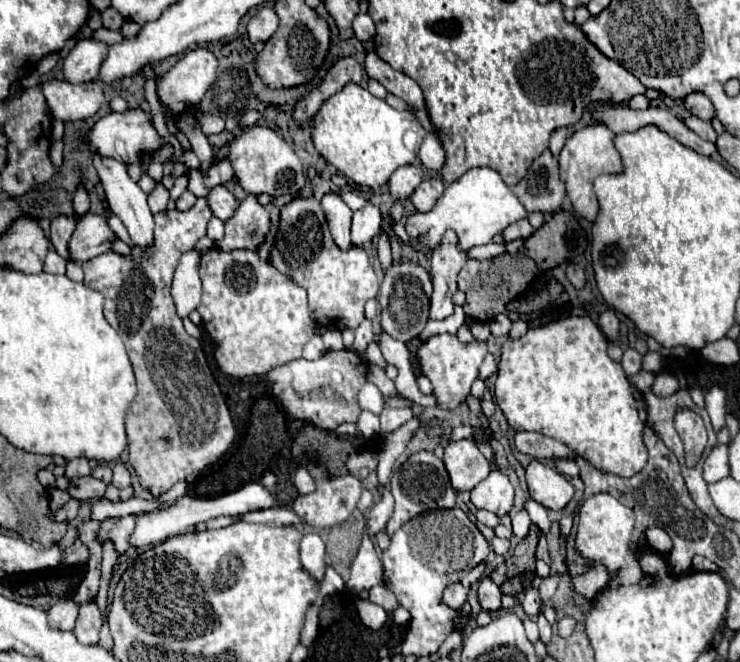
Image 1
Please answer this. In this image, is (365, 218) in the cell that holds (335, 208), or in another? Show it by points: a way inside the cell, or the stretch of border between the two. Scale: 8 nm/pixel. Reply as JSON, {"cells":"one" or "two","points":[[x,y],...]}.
{"cells":"two","points":[[354,212],[352,217],[351,240],[353,241],[353,244],[355,246]]}

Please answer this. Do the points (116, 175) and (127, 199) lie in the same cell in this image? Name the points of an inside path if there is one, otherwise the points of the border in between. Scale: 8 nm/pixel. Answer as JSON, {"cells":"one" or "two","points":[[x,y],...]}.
{"cells":"one","points":[[119,194]]}

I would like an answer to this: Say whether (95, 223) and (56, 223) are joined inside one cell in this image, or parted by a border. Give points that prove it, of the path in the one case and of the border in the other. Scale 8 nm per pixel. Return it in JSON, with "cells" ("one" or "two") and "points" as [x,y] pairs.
{"cells":"two","points":[[73,261],[73,258],[71,258],[70,253],[70,241],[71,236],[73,236],[73,232],[75,231],[77,221]]}

